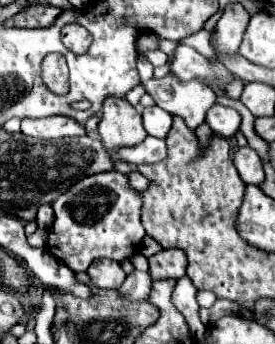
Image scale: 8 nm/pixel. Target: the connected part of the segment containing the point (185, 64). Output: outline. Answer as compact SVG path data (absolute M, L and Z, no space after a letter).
M181 43L173 51L173 59L169 59L167 65L171 73L181 81L201 79L211 85L221 85L221 83L231 83L233 79L237 79L217 57L207 59L193 47L187 47Z

